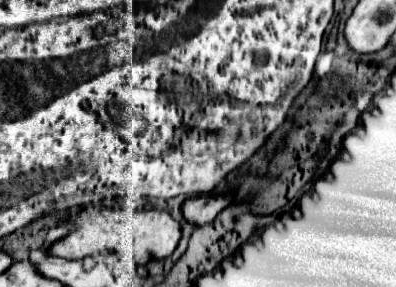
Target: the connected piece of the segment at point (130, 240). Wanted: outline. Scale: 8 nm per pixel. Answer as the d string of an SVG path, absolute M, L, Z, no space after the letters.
M86 208L70 222L76 224L76 230L50 248L50 254L66 260L84 260L86 256L94 256L106 250L132 250L138 252L138 264L148 264L150 260L162 260L170 256L182 236L180 224L164 210L124 212L108 208Z

